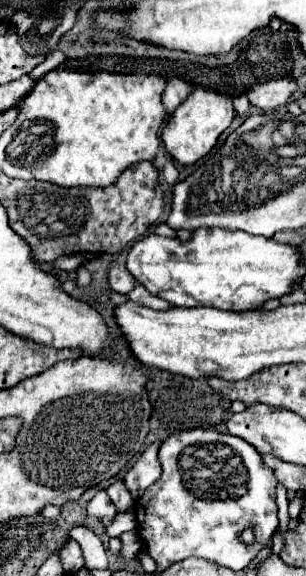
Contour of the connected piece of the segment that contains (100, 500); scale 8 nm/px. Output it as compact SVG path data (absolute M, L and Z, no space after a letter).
M101 490L101 492L97 492L95 498L89 502L87 514L89 514L89 516L95 516L95 518L99 518L99 520L113 520L115 514L117 514L117 510L115 510L113 502L107 498L107 492Z

